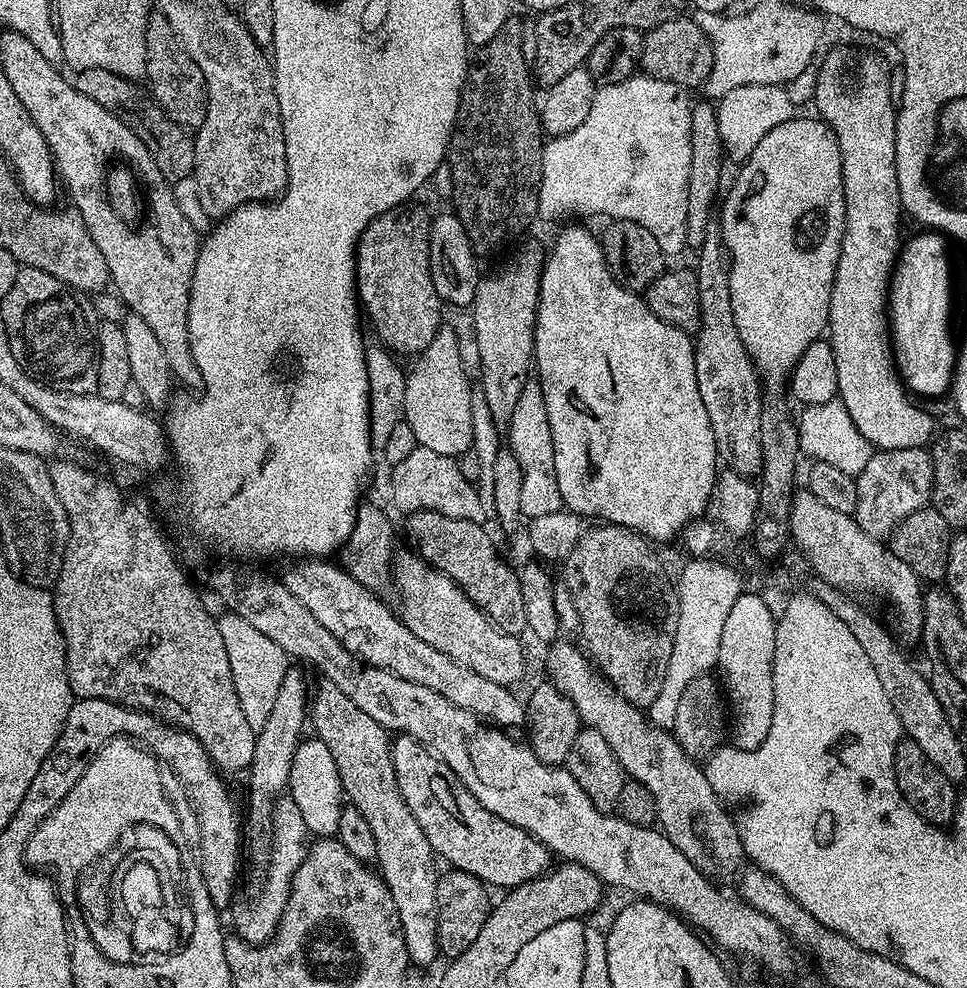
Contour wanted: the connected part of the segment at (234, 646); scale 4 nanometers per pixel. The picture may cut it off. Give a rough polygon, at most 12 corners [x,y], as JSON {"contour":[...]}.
{"contour":[[227,610],[216,625],[241,683],[240,704],[260,722],[278,698],[289,653]]}

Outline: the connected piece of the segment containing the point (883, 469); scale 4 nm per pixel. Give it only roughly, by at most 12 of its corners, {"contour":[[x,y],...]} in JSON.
{"contour":[[927,447],[873,451],[855,477],[858,526],[891,537],[929,503]]}

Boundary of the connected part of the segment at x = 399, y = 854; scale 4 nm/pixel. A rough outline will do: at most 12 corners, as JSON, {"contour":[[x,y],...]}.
{"contour":[[338,686],[310,728],[370,825],[409,961],[438,960],[434,853],[390,733]]}

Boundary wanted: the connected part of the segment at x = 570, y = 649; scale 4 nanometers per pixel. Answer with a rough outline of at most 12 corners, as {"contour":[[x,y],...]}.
{"contour":[[570,641],[547,679],[610,742],[692,865],[720,881],[746,857],[703,767]]}

